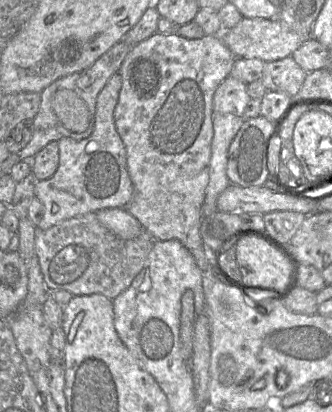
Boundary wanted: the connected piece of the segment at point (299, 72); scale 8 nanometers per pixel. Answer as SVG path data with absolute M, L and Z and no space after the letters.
M291 57L265 62L260 78L267 91L283 92L295 97L300 90L307 72Z

